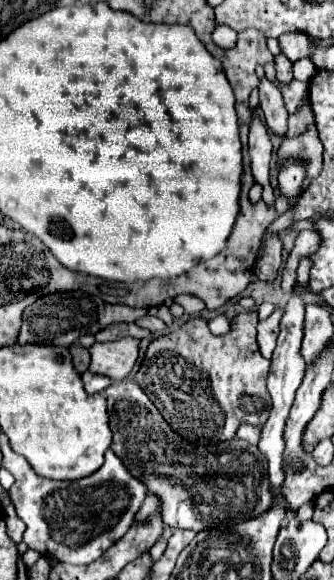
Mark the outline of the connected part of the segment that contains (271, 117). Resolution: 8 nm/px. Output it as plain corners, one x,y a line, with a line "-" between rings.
256,67
258,77
262,79
260,83
260,109
264,111
264,119
266,119
266,127
276,133
276,135
284,135
288,131
286,119
288,119
288,111
282,103
282,95
280,91
264,77
262,67

